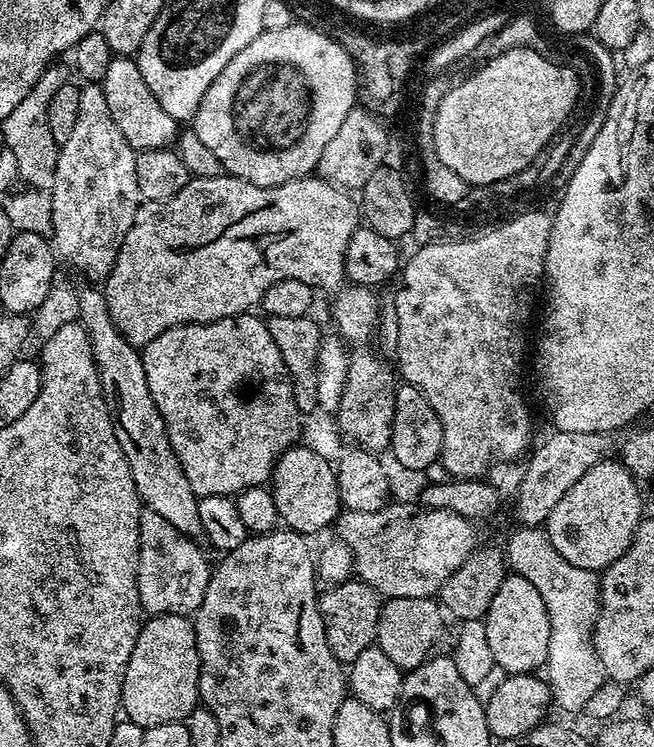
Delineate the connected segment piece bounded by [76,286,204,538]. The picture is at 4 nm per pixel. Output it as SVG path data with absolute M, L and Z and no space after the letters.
M88 286L80 292L76 300L76 308L80 311L79 323L86 330L92 347L92 357L98 370L100 385L104 388L104 401L112 414L114 438L118 438L118 446L122 446L122 454L126 454L126 462L130 466L130 474L134 474L134 486L140 495L141 505L166 518L174 530L193 538L203 537L202 522L198 518L198 497L190 490L190 482L186 482L186 474L182 470L182 462L178 462L178 454L174 454L174 446L170 446L170 438L166 434L166 422L162 414L158 414L158 406L154 406L154 397L150 395L150 385L146 382L143 355L137 345L131 344L114 326L110 318L110 310L106 306L103 291L96 286Z

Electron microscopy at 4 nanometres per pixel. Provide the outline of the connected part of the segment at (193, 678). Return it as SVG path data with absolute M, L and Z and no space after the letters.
M152 616L140 626L140 633L134 642L130 662L122 682L120 706L127 721L142 728L153 728L159 724L174 724L187 721L200 700L200 651L196 645L196 629L187 616Z

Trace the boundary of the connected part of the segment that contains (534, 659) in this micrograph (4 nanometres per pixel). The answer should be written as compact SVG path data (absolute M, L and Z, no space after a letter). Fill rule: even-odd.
M515 574L505 575L502 586L498 586L498 594L494 594L494 602L490 602L488 613L482 619L493 662L501 673L532 674L545 667L550 645L550 618L533 583Z

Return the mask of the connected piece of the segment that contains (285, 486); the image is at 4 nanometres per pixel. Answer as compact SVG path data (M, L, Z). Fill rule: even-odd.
M307 446L287 448L276 459L270 477L270 491L274 506L278 506L281 521L291 531L301 534L320 532L327 524L328 527L333 525L342 511L338 482L332 464L322 454L316 454Z

